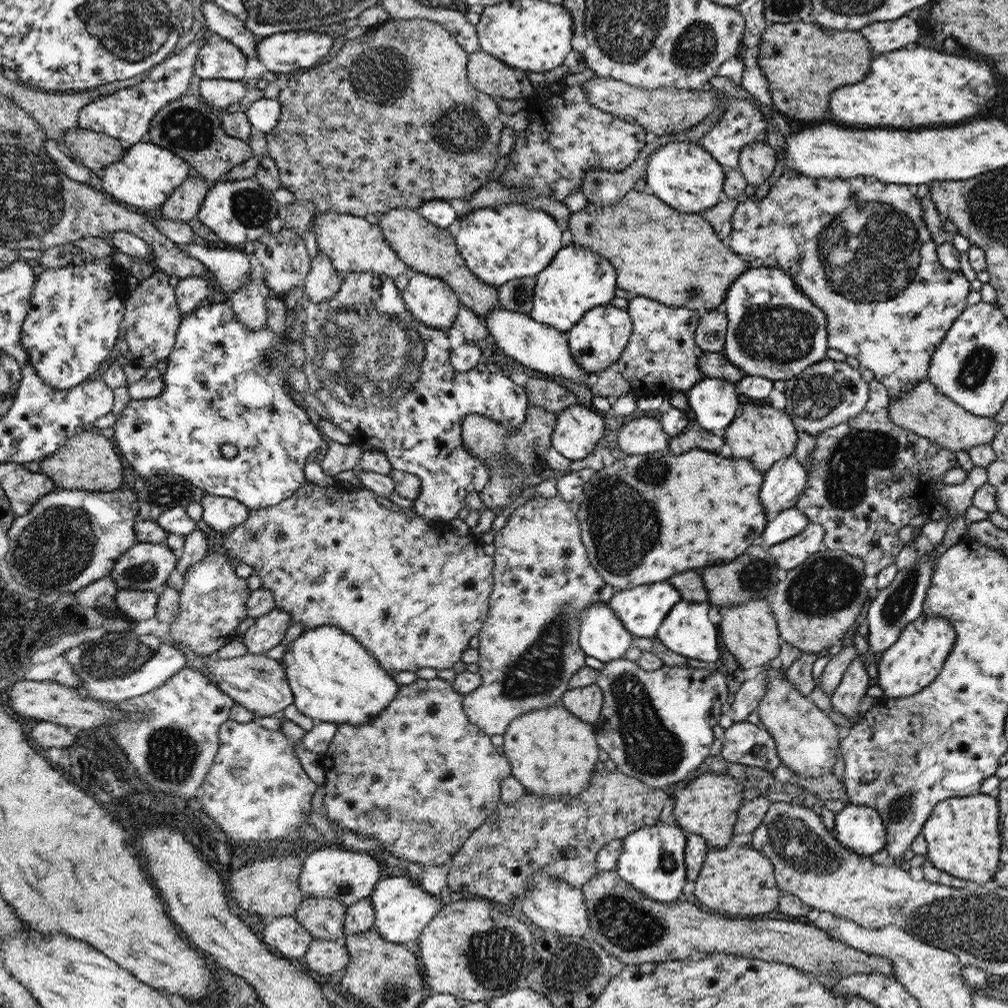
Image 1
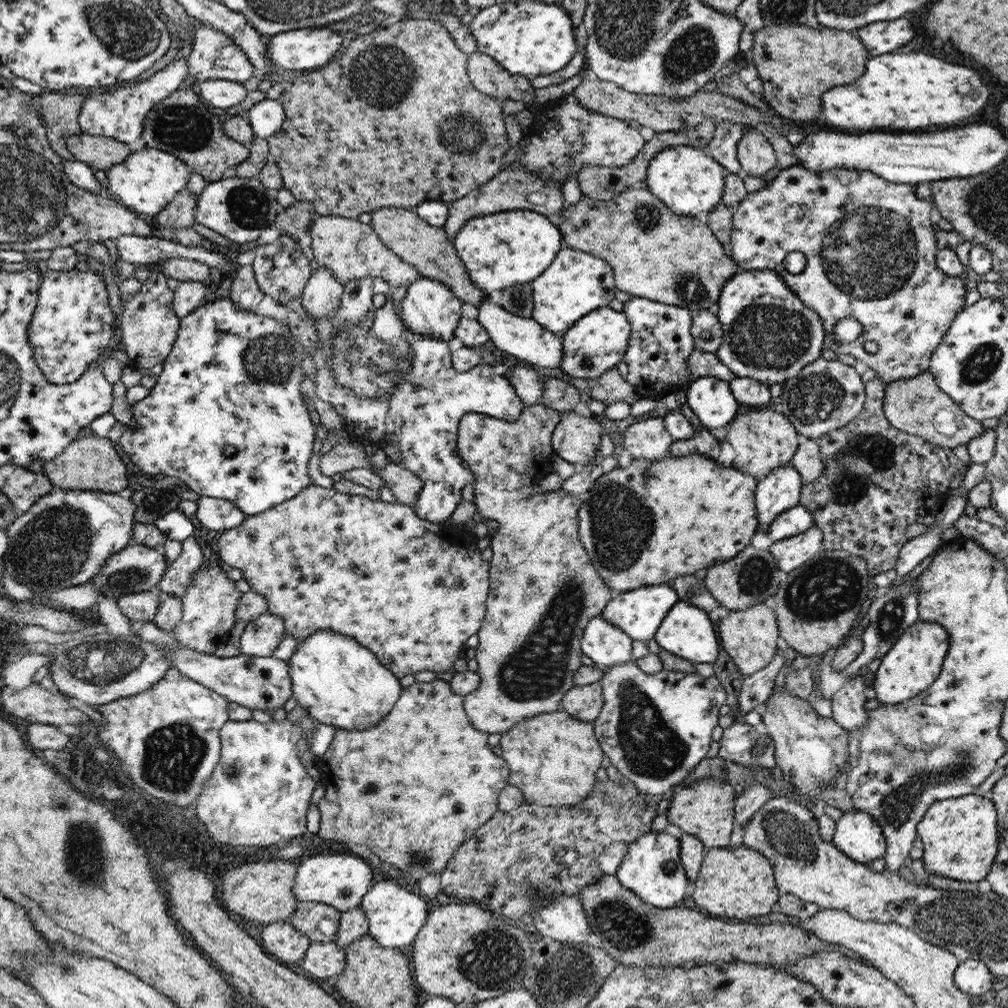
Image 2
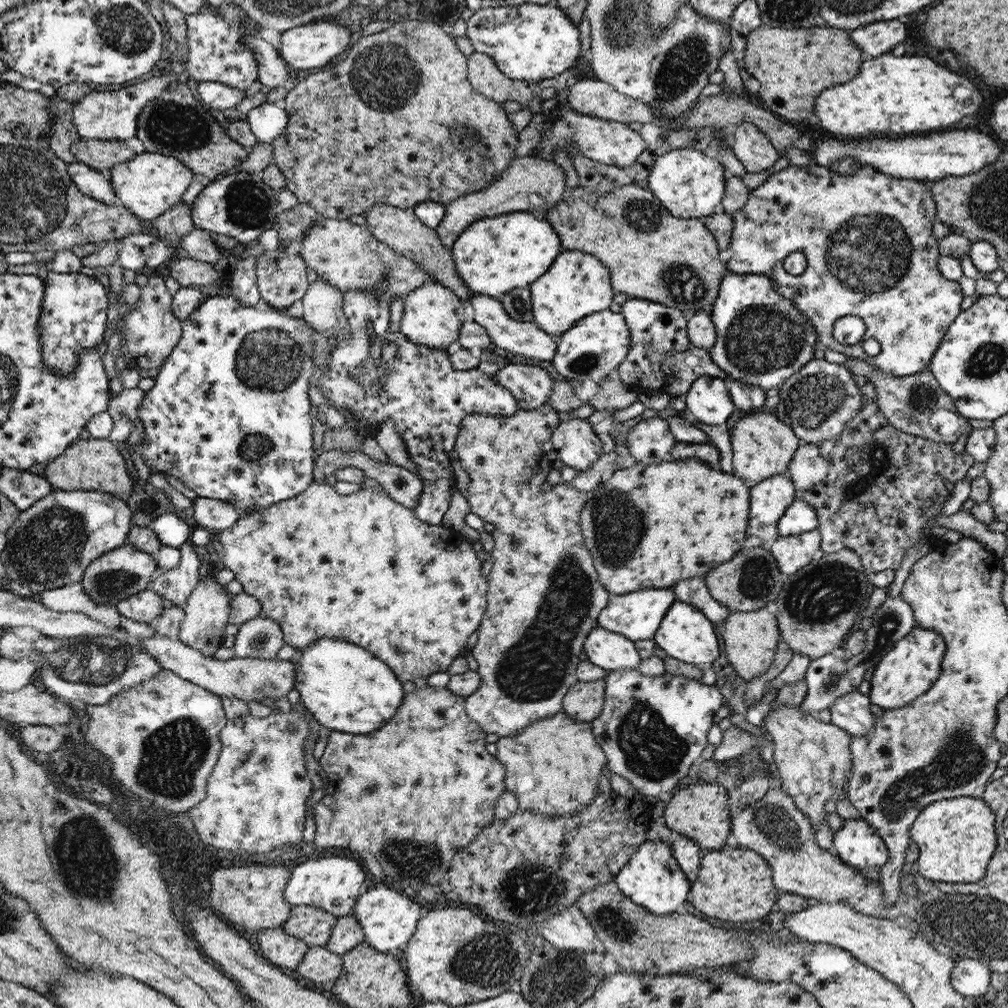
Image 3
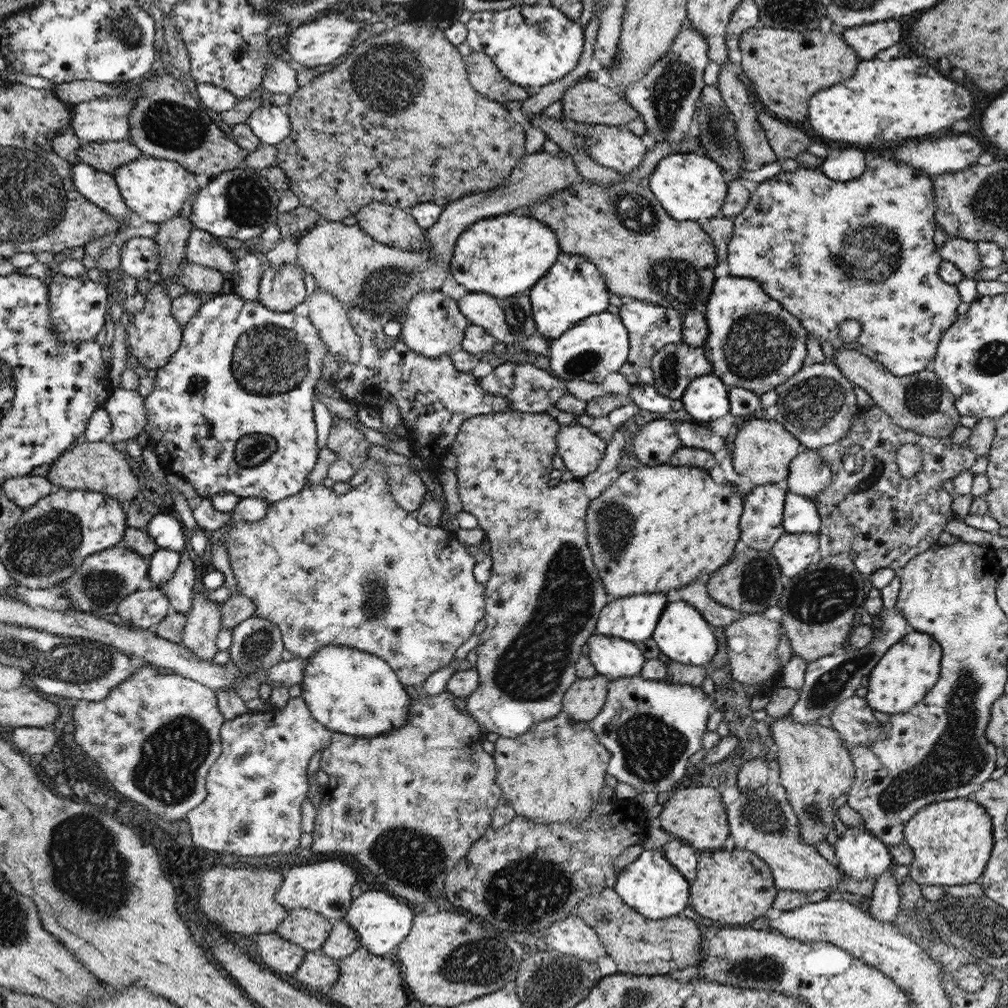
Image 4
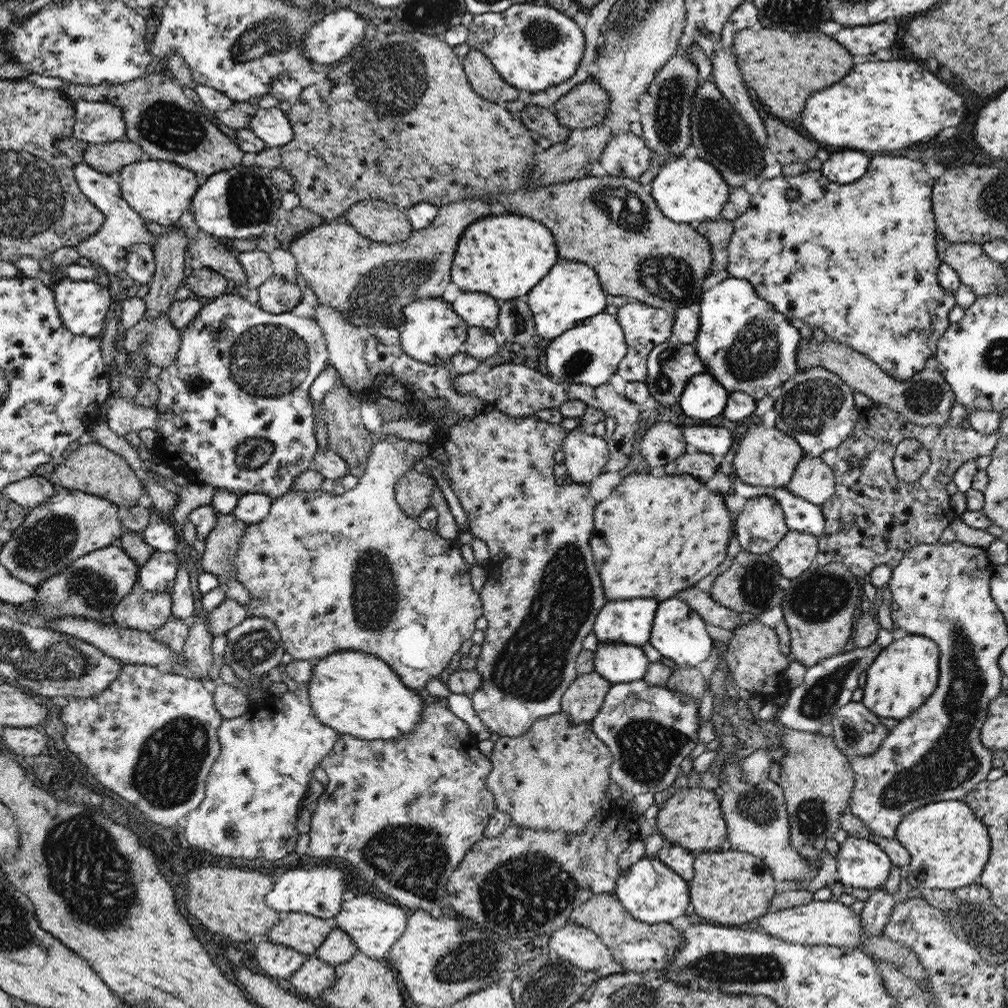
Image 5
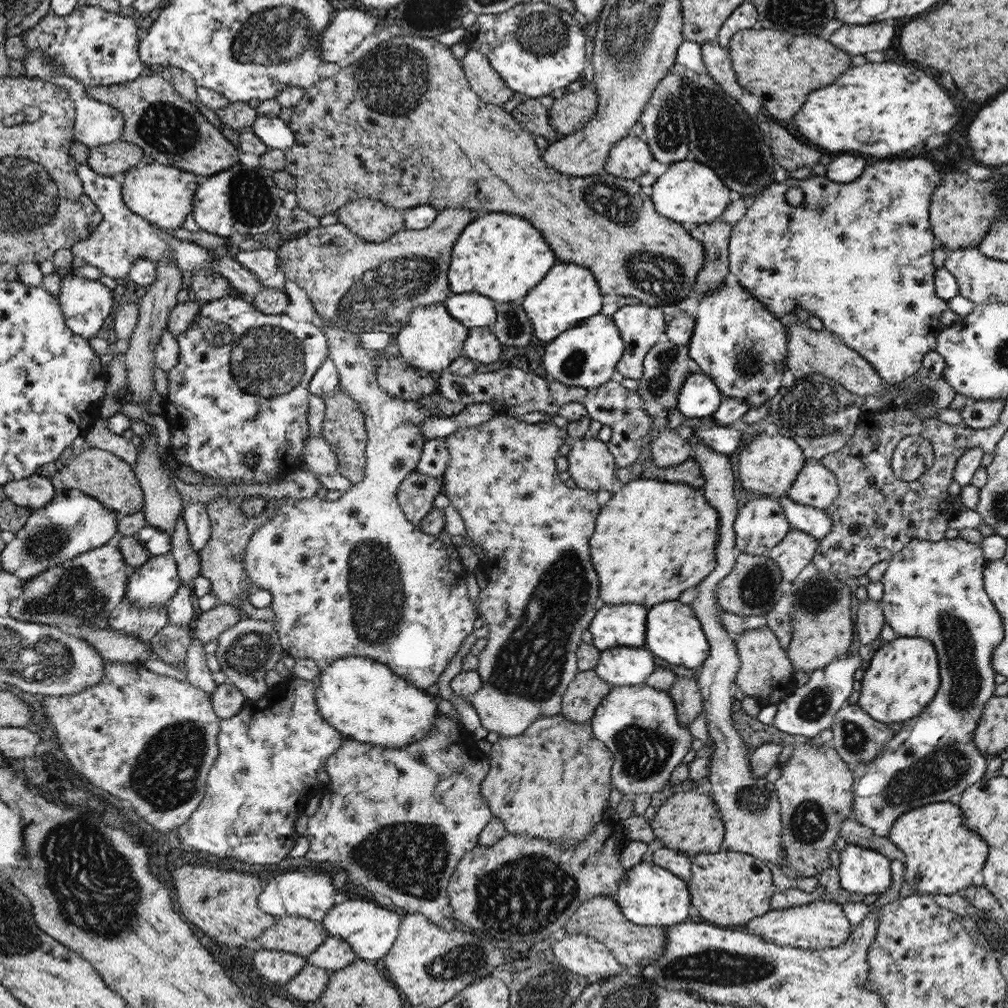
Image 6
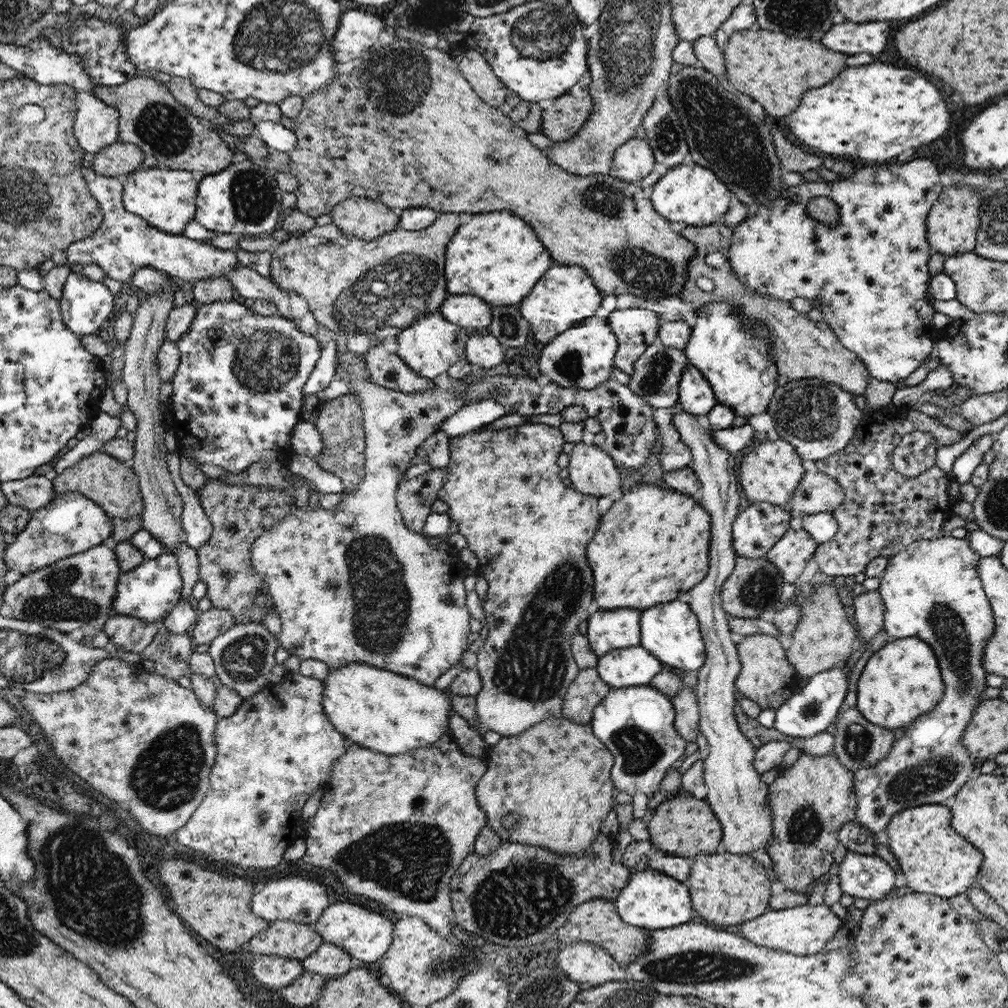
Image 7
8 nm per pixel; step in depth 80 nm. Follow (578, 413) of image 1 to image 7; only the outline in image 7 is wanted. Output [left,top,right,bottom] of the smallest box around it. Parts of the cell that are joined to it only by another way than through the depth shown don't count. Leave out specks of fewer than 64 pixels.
[568,442,620,498]

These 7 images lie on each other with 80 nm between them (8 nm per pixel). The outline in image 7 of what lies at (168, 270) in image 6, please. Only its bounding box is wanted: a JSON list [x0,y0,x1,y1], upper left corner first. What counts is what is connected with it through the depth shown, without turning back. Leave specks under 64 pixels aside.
[122,274,184,552]

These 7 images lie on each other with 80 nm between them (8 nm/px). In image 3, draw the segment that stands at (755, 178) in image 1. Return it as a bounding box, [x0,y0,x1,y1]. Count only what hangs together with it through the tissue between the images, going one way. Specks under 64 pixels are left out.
[732,120,780,173]

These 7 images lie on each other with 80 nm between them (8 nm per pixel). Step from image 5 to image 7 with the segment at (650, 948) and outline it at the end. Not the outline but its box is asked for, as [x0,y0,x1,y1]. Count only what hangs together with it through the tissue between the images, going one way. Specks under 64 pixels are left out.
[555,898,650,965]

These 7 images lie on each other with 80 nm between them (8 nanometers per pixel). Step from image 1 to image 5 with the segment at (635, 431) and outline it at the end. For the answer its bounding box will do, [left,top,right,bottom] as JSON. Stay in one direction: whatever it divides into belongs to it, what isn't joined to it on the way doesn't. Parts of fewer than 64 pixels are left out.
[640,422,686,467]

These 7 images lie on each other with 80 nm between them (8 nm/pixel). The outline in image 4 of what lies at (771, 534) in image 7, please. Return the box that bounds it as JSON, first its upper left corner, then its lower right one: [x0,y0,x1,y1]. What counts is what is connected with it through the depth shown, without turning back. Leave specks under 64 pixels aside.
[741,482,786,550]

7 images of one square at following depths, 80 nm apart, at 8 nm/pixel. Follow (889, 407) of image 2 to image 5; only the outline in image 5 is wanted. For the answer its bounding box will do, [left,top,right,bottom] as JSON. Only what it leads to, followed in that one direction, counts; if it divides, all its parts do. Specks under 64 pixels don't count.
[797,337,955,427]

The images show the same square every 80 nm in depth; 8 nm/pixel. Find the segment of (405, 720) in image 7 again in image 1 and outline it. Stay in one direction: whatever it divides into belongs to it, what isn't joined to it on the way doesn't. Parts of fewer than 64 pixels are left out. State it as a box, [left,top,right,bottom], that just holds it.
[280,626,399,725]

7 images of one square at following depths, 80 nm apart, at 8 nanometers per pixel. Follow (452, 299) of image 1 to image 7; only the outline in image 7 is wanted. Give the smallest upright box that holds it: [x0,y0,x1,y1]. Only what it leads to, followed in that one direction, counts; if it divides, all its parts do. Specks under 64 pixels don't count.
[397,312,470,380]

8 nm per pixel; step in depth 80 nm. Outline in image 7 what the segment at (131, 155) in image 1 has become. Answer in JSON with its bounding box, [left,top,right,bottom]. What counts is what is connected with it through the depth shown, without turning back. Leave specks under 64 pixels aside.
[122,166,205,235]

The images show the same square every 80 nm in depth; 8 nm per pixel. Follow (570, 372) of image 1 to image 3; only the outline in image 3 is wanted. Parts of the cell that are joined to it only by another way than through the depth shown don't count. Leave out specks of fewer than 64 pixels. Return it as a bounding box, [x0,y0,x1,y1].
[469,293,557,363]

